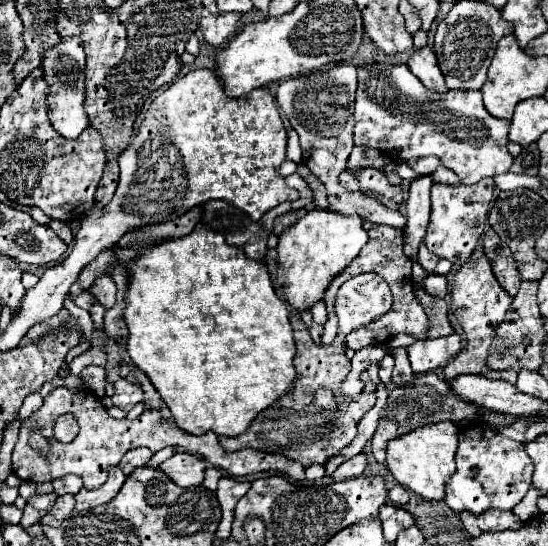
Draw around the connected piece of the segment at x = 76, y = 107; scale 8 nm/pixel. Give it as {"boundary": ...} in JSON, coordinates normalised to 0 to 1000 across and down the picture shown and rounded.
{"boundary":[[[142,66],[117,70],[99,95],[84,95],[84,114],[77,114],[80,139],[91,154],[91,190],[88,216],[99,238],[117,253],[142,253],[161,231],[161,212],[153,205],[153,88]]]}

